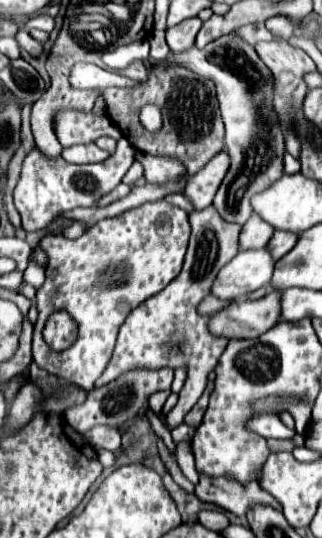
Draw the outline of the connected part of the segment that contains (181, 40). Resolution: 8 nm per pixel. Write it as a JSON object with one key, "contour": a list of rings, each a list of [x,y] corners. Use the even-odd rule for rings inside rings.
{"contour":[[[192,17],[192,19],[186,19],[186,21],[166,29],[166,43],[168,43],[168,47],[174,53],[190,49],[194,45],[194,41],[196,41],[200,25],[202,25],[202,21],[198,17]]]}

